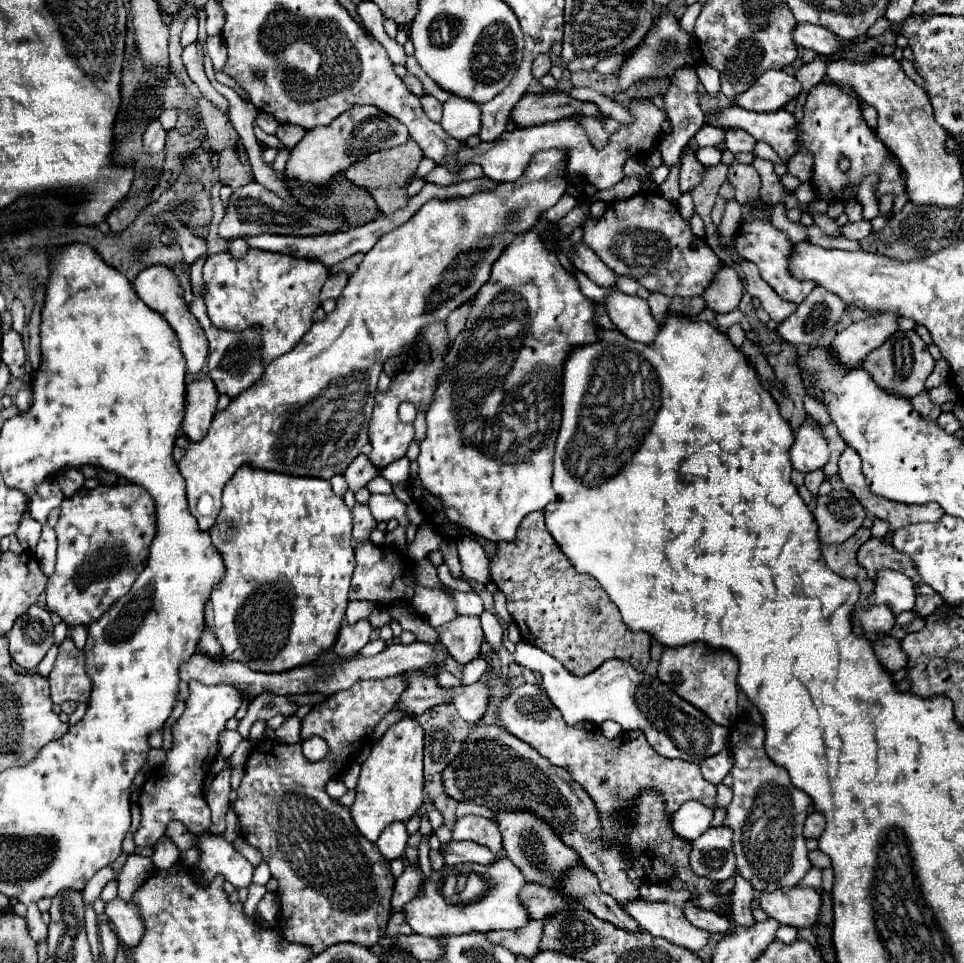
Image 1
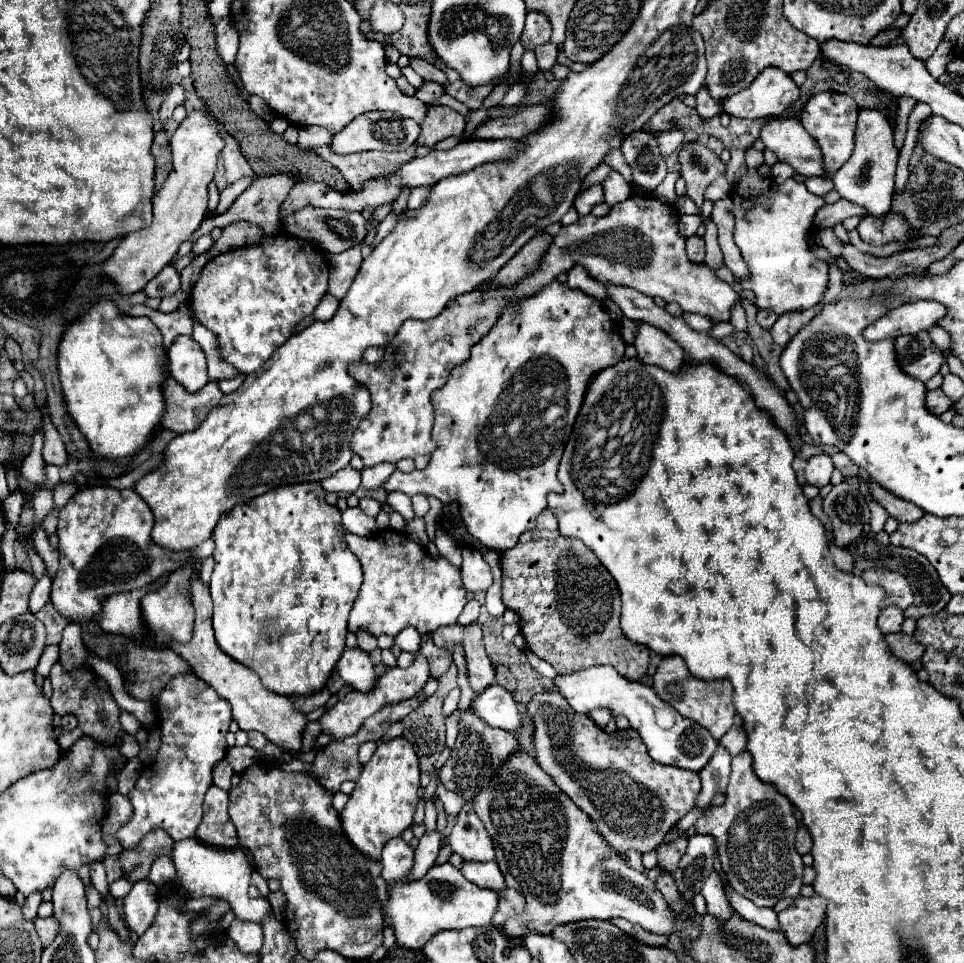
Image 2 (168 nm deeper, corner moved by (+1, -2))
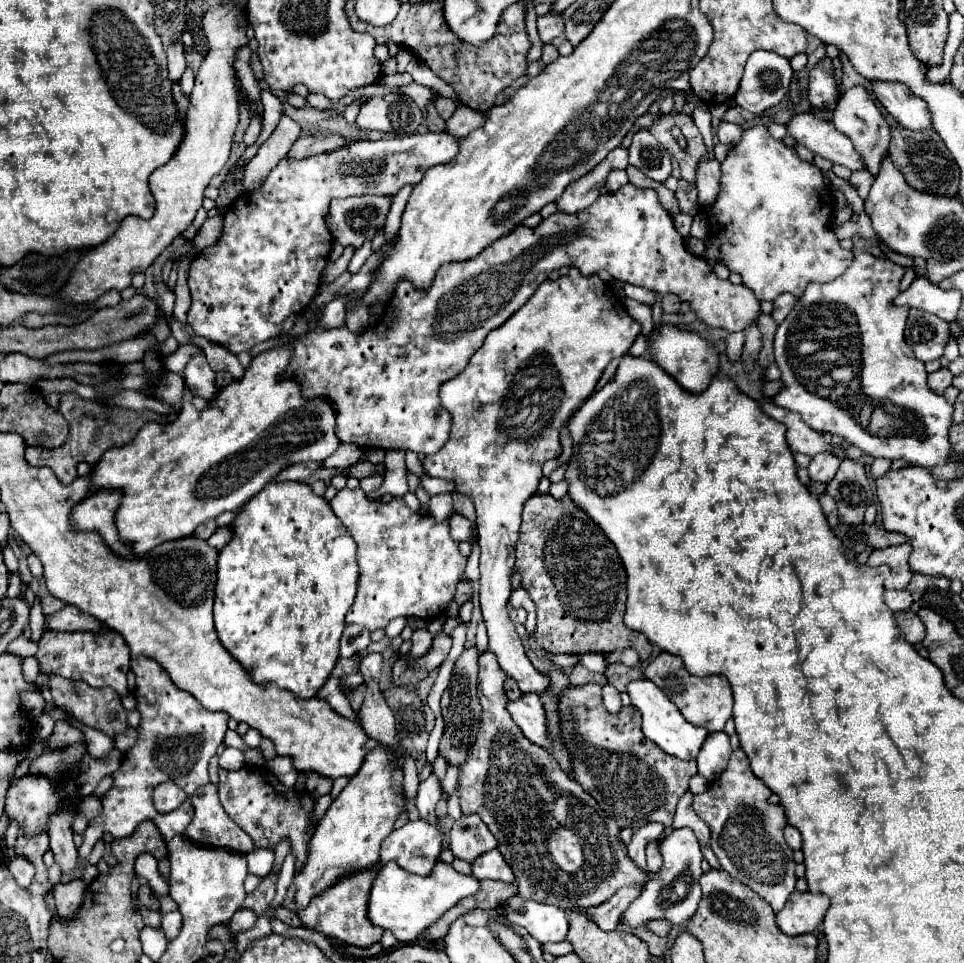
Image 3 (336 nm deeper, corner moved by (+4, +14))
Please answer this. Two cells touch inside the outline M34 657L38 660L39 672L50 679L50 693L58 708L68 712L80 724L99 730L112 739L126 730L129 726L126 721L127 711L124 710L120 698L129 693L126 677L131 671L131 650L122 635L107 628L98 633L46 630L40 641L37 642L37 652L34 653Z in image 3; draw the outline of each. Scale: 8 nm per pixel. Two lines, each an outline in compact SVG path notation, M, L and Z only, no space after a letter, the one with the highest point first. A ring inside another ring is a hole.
M110 629L100 632L45 631L34 657L38 660L39 672L50 677L60 676L75 681L84 681L92 688L110 687L121 697L129 693L127 674L131 671L131 650L122 635Z
M56 675L50 676L49 679L49 689L55 705L72 715L80 724L99 730L112 739L121 735L121 732L129 726L126 721L127 711L120 701L121 696L113 688L92 688L84 681L70 680Z

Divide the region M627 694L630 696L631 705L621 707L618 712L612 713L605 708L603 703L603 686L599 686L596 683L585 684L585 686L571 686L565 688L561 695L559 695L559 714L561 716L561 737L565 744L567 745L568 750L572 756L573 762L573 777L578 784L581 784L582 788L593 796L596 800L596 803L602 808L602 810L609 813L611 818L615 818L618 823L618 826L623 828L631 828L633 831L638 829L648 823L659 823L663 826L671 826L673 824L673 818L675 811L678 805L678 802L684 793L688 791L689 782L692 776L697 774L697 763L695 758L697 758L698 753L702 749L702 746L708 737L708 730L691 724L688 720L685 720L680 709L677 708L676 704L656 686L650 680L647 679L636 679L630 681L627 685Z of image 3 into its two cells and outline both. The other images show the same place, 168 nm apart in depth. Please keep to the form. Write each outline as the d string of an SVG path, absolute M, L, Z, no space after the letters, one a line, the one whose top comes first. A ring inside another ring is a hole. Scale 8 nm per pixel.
M636 679L630 681L627 685L627 694L630 695L631 706L635 707L641 714L642 729L646 739L652 741L657 748L669 756L675 756L675 758L685 761L692 761L697 758L709 735L708 730L685 720L676 704L650 680Z
M596 683L565 688L559 695L559 714L561 737L572 756L574 780L595 798L602 810L615 818L621 829L631 828L635 831L648 823L659 823L663 826L673 824L678 802L688 791L692 776L697 774L695 760L685 761L669 756L646 739L641 714L635 707L624 706L618 712L609 712L603 703L603 686Z

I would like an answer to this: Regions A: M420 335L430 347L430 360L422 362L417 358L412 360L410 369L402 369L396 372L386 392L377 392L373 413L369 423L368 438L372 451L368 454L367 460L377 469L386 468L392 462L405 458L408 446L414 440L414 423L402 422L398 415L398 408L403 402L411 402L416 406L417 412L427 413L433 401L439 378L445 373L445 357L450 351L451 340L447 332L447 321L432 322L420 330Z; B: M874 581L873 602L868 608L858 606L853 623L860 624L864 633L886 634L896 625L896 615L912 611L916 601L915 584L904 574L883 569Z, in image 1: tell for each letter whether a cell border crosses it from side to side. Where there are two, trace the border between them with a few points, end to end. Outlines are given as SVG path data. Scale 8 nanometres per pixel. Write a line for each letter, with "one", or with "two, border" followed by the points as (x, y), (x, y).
A: one
B: two, border (874, 603), (885, 604), (897, 614)

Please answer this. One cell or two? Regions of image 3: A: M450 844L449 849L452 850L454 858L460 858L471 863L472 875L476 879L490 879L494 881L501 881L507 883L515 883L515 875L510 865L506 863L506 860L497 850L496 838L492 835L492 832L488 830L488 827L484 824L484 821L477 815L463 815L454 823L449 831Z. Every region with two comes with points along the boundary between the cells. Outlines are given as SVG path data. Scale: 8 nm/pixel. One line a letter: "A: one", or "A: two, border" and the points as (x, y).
A: two, border (496, 849), (489, 849), (470, 862)

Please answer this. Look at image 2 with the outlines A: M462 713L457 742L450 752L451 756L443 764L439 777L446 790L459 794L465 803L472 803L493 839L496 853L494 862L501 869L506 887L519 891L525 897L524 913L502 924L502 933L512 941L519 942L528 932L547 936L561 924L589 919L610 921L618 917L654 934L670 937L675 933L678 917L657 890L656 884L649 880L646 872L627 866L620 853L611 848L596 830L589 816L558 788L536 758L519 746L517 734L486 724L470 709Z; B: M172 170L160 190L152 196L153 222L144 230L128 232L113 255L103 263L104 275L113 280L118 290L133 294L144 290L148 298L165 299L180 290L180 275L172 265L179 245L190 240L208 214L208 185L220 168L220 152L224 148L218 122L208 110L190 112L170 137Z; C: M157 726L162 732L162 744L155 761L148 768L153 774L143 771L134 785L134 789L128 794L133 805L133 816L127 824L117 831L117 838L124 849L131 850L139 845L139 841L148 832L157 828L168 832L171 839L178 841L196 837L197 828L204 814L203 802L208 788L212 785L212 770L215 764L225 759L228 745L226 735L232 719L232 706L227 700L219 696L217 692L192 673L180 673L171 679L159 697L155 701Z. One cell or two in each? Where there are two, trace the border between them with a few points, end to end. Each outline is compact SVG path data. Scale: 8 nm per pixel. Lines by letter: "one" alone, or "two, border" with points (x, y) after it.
A: two, border (520, 748), (496, 770), (487, 785), (472, 798), (472, 802)
B: two, border (171, 264), (165, 265), (144, 286), (144, 289)
C: one

